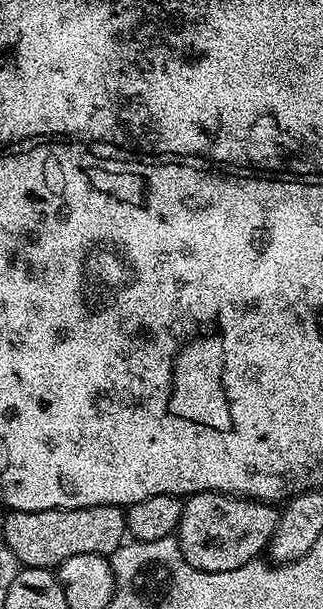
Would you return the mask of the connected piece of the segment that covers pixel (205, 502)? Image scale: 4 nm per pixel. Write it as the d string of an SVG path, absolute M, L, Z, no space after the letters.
M192 493L185 498L182 507L182 518L176 532L178 546L186 562L194 569L199 569L205 573L239 569L255 560L261 554L258 552L261 549L263 552L269 546L278 526L279 516L279 510L273 504L265 501L256 501L248 497L235 497L228 493Z

